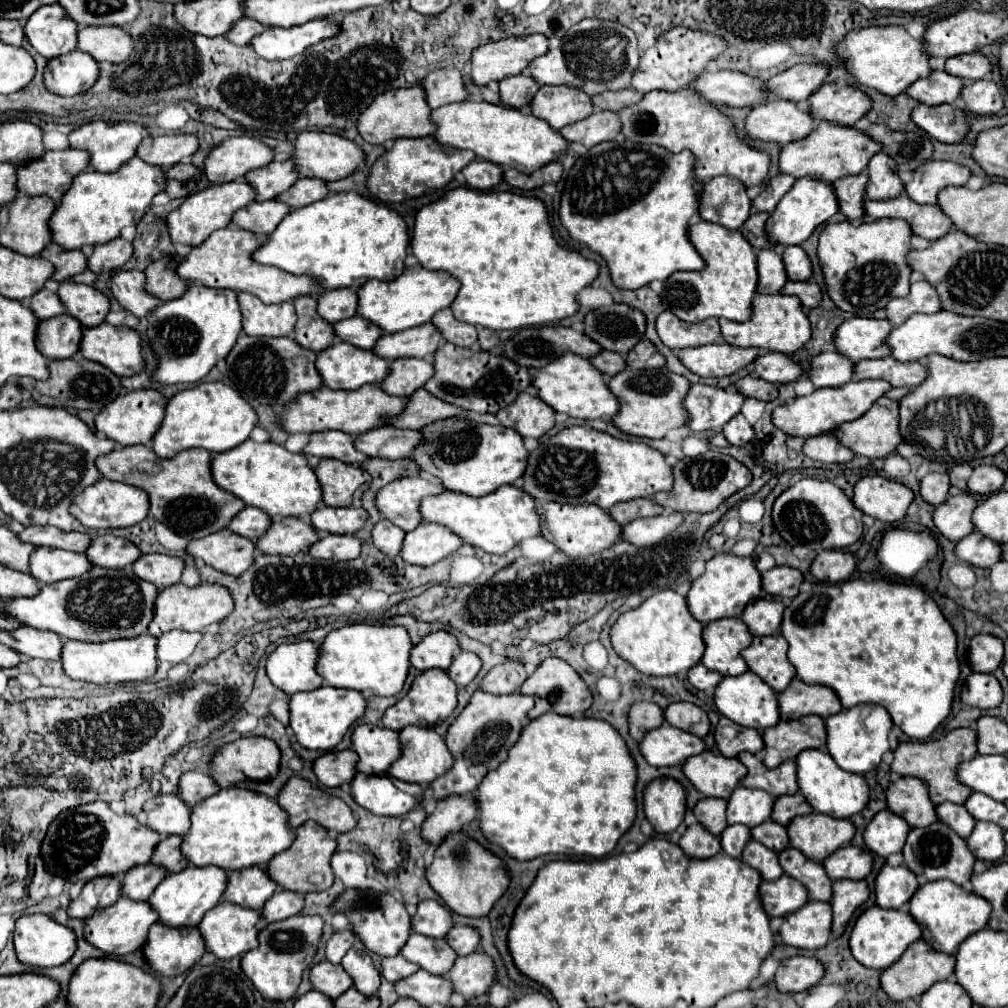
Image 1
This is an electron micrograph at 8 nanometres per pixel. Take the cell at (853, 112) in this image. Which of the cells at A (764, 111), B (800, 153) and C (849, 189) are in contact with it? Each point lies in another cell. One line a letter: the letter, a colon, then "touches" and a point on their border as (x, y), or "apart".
A: touches (810, 113)
B: touches (834, 123)
C: apart

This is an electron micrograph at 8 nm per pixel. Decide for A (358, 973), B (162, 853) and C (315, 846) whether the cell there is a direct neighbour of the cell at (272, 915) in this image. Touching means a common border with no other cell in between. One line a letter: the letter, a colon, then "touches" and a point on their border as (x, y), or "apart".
A: apart
B: apart
C: touches (291, 890)

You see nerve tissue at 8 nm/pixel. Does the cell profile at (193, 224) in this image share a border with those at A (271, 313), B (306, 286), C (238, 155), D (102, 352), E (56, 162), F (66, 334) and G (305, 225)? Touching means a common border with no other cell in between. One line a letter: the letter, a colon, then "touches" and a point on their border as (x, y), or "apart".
A: apart
B: touches (210, 234)
C: touches (229, 181)
D: apart
E: apart
F: apart
G: apart

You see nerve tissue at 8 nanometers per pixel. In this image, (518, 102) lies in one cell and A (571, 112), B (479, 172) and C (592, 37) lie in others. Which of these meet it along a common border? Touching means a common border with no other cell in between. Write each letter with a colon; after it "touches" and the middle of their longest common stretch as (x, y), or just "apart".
A: touches (533, 97)
B: apart
C: touches (532, 78)

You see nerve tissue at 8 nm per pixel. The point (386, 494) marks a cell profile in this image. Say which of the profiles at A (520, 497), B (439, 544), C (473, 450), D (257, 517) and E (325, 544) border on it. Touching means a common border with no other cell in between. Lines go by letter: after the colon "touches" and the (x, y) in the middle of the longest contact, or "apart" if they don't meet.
A: touches (424, 498)
B: touches (414, 528)
C: touches (441, 484)
D: apart
E: apart

